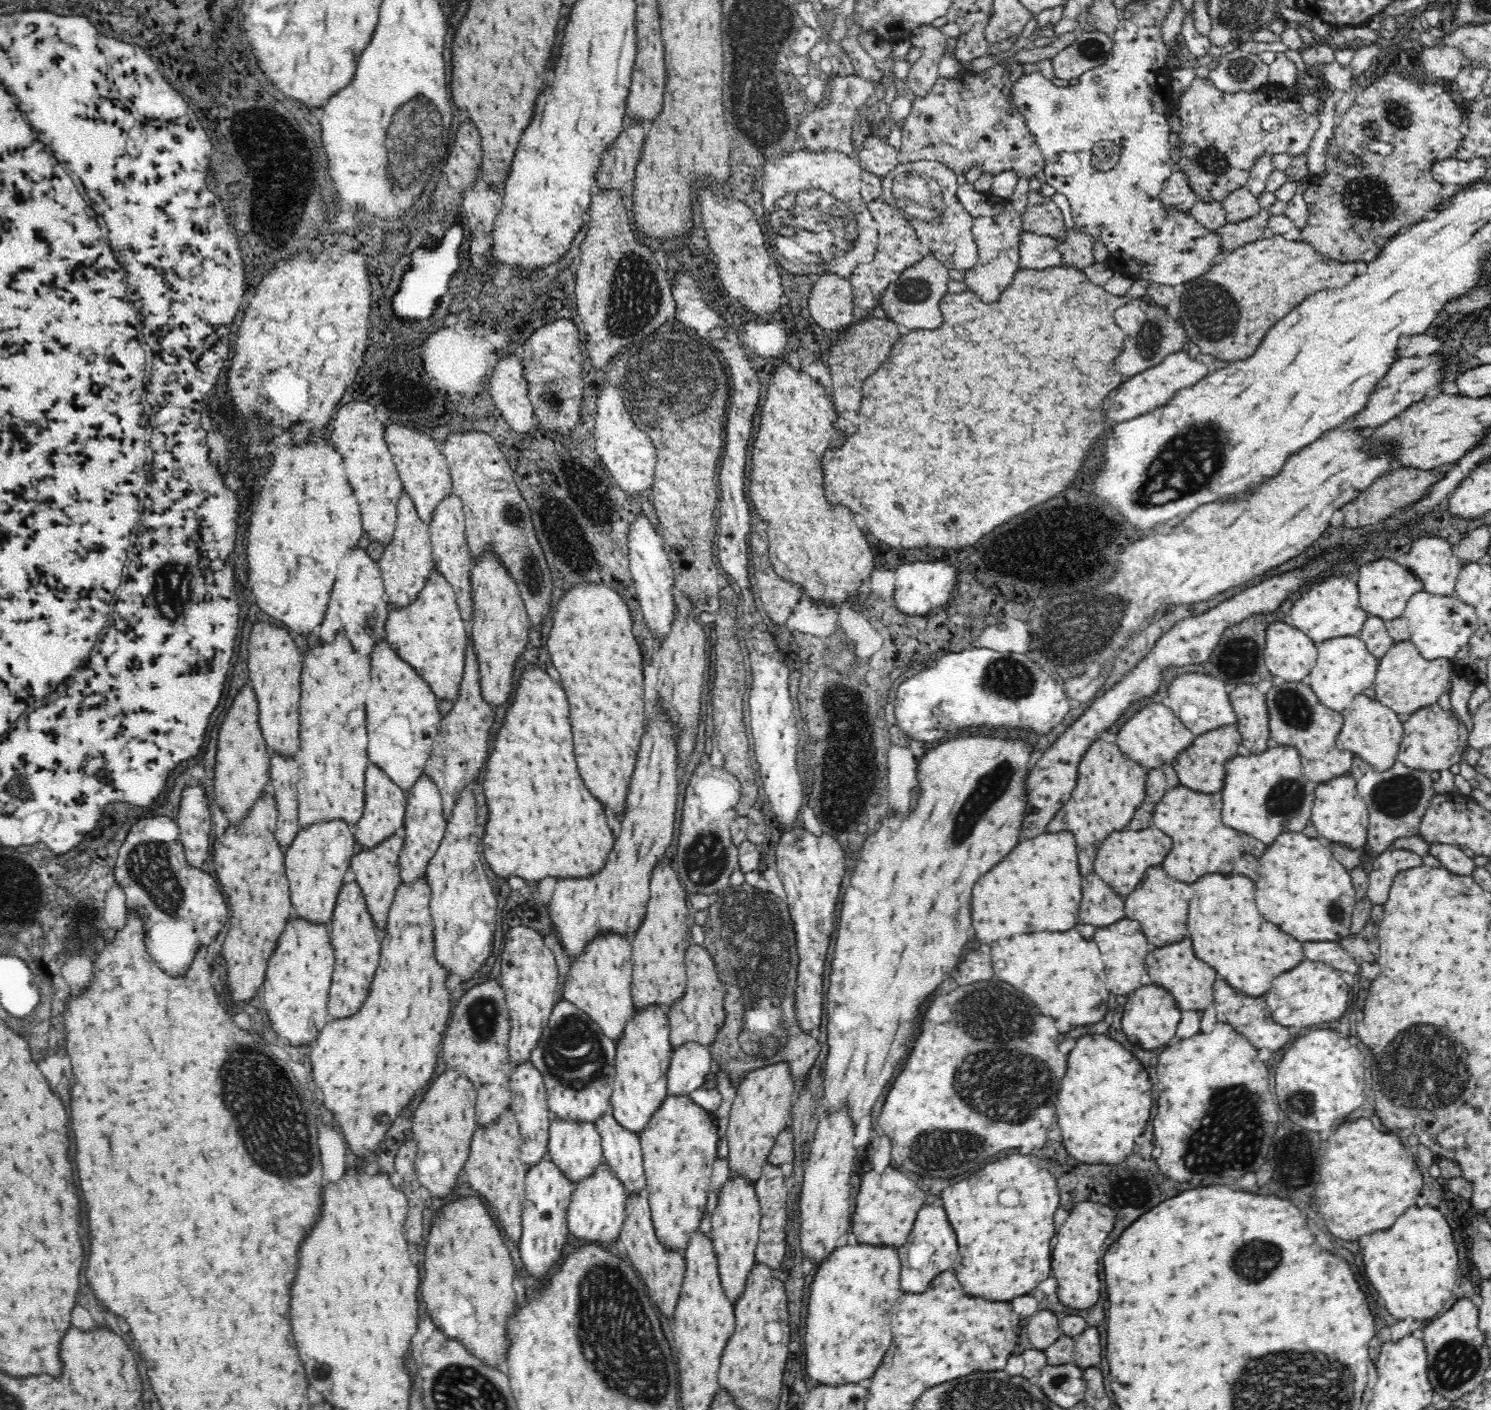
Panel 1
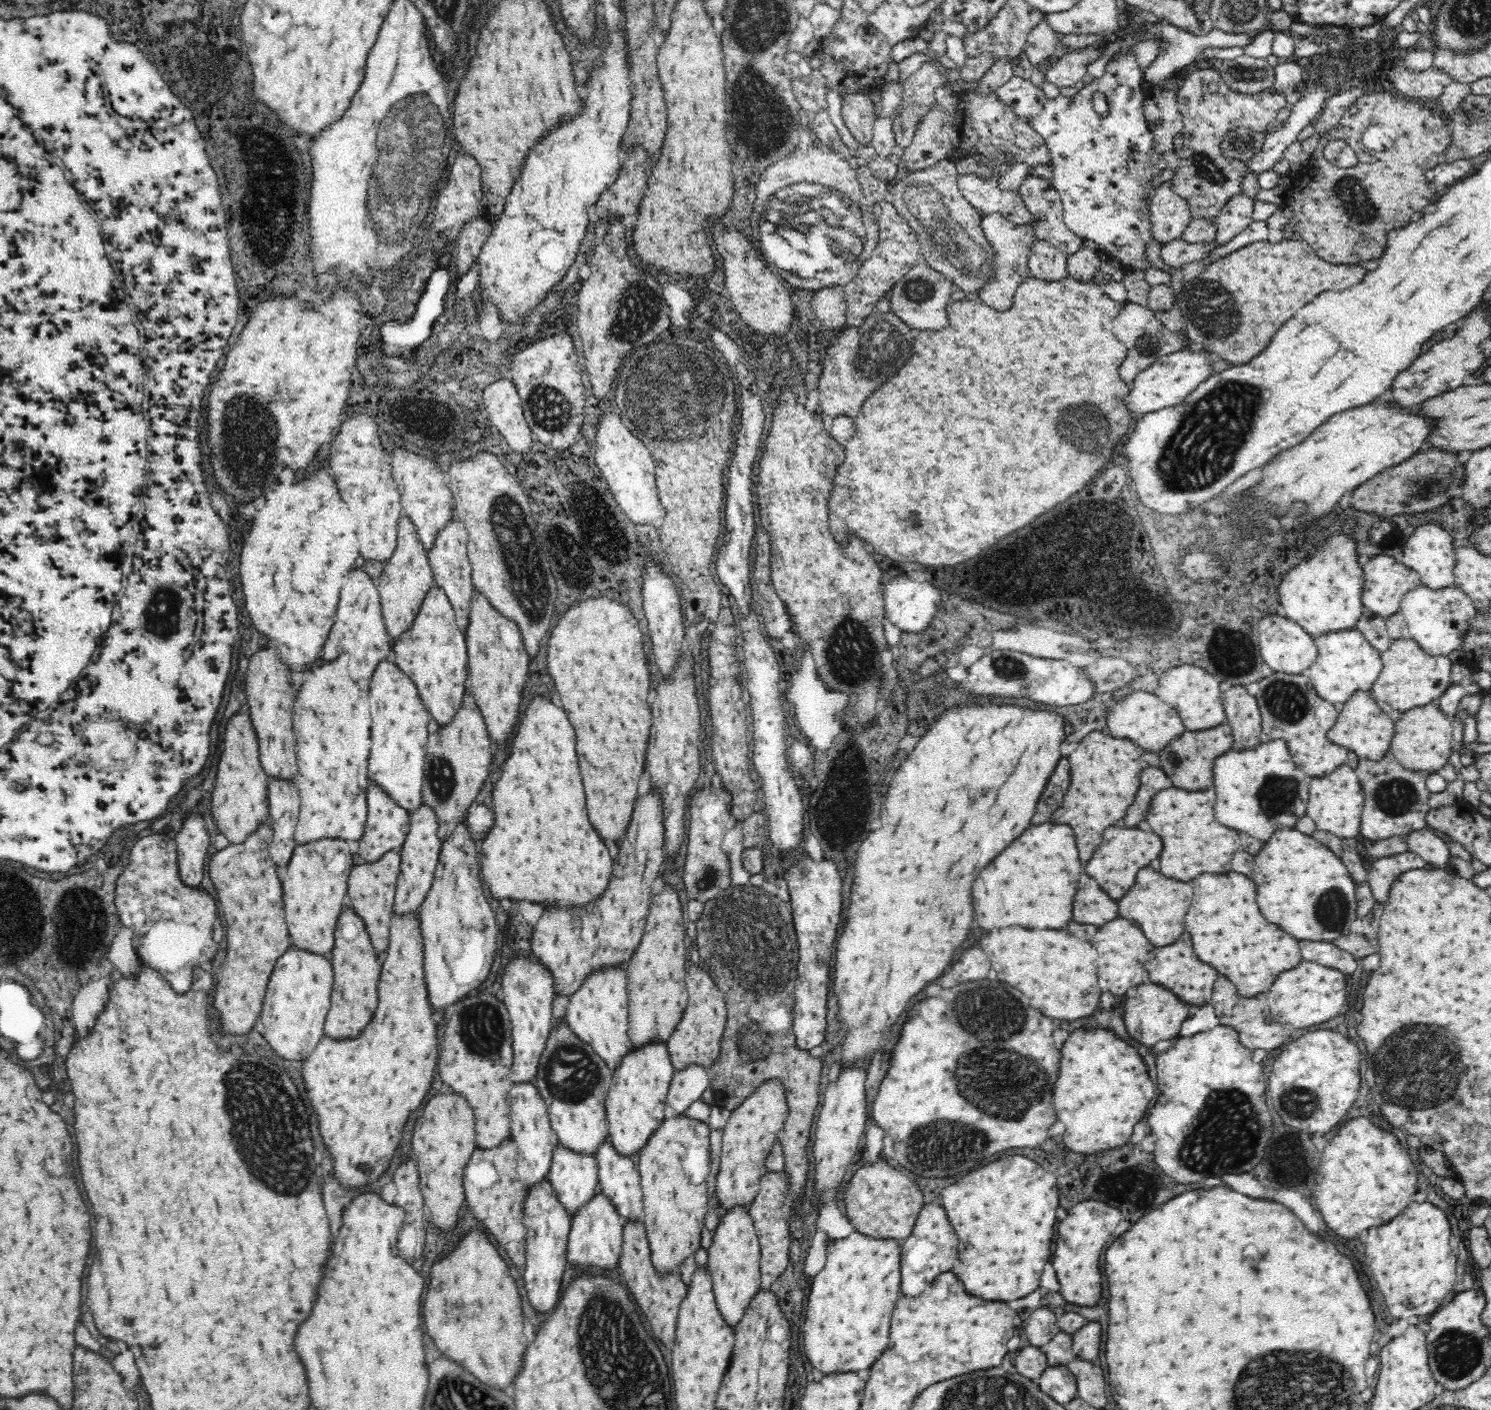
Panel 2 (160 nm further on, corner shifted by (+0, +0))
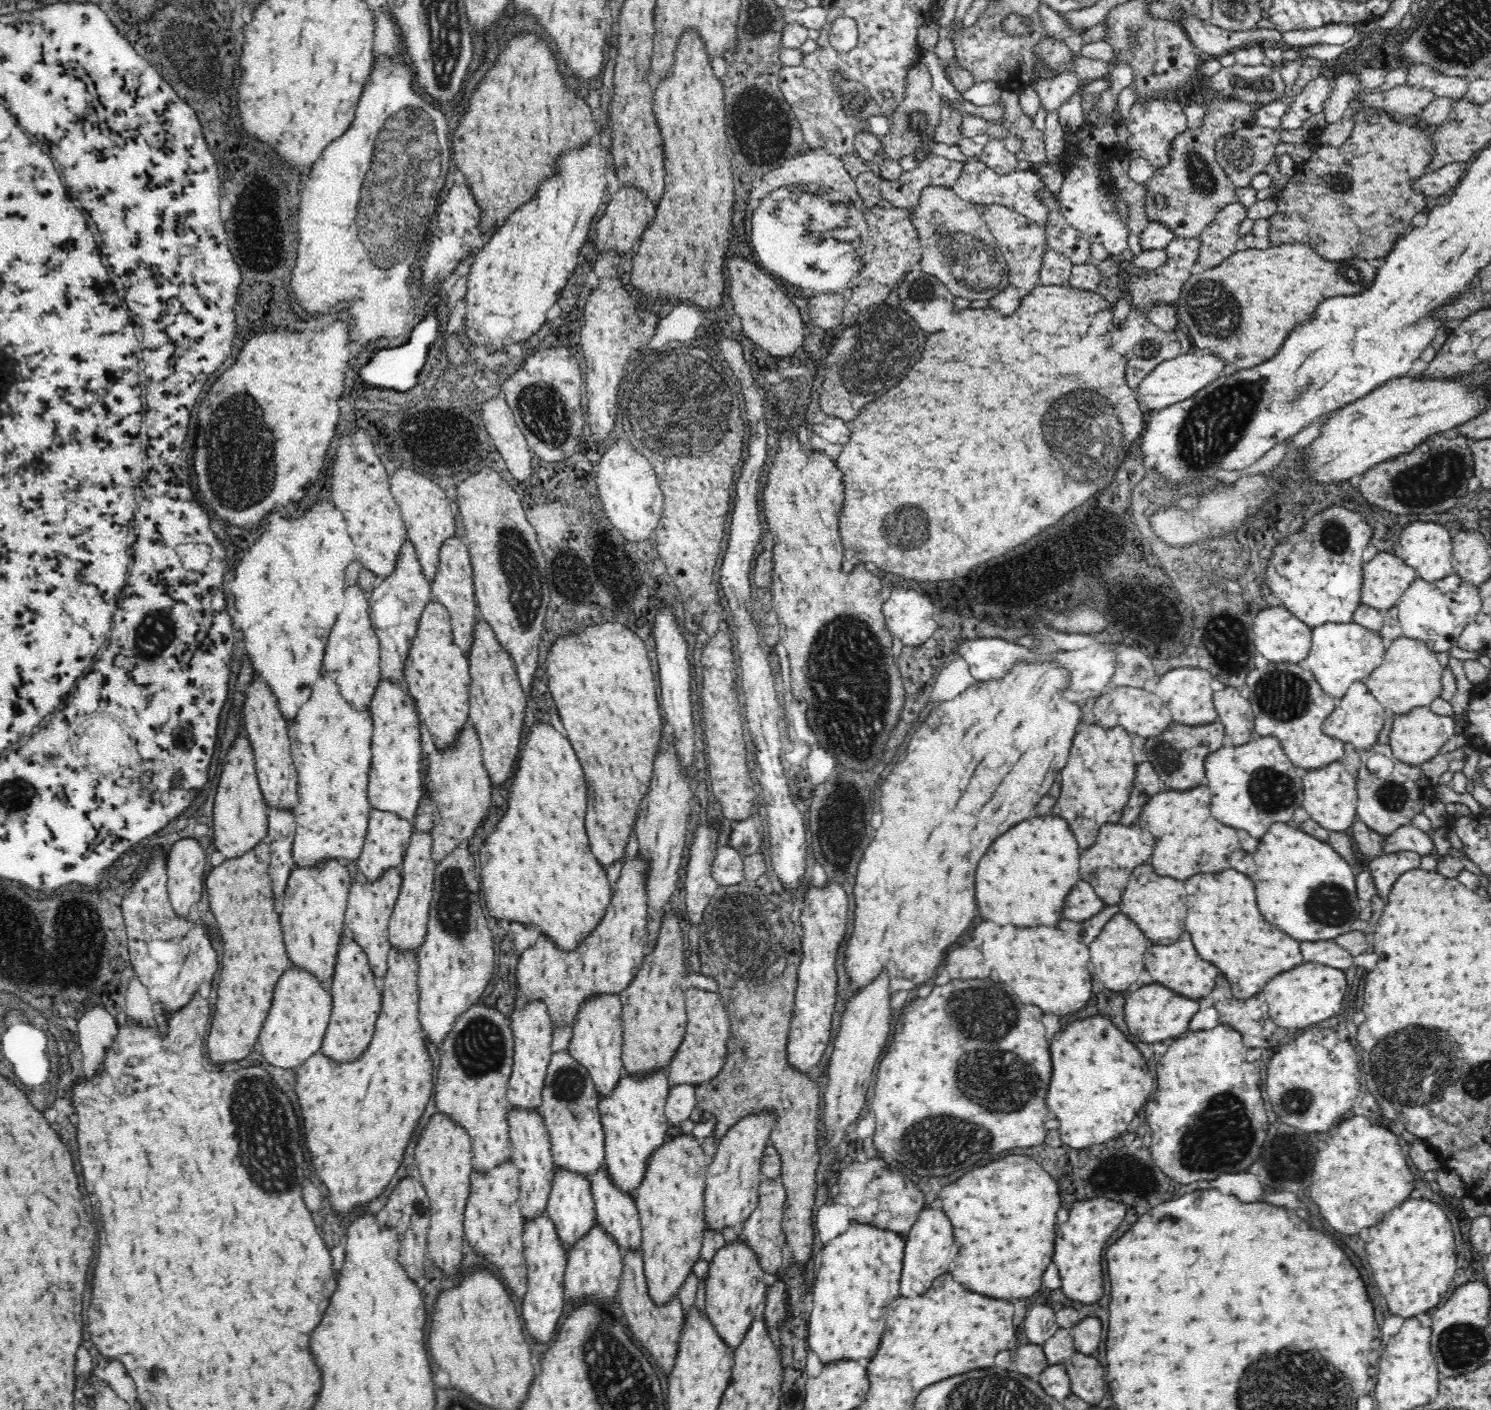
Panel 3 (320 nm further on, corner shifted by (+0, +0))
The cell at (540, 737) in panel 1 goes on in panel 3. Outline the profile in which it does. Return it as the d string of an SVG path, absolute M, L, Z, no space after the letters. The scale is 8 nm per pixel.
M542 720L530 726L519 755L516 772L510 778L506 810L479 850L480 885L492 918L503 924L510 920L536 922L560 947L570 949L598 924L612 898L608 874L594 856L584 830L588 790L582 764L572 742Z

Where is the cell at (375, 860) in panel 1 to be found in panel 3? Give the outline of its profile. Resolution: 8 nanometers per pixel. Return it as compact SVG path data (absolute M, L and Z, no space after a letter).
M400 866L385 868L374 880L364 882L351 880L347 909L345 912L345 927L350 928L352 935L360 947L366 951L372 971L377 977L384 977L387 972L388 951L391 949L389 939L389 918L397 901L402 882Z

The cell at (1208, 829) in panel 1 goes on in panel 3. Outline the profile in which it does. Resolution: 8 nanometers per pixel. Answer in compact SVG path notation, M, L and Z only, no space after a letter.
M1198 786L1186 792L1160 792L1150 798L1140 814L1140 826L1148 828L1156 838L1156 850L1152 866L1160 876L1172 876L1176 880L1188 880L1200 872L1228 870L1228 858L1240 848L1234 828L1216 822L1210 816L1209 786Z

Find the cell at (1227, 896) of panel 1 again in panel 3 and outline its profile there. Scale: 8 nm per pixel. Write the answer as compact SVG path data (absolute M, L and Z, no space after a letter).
M1226 870L1220 874L1192 876L1192 880L1186 880L1186 890L1188 890L1186 930L1192 934L1192 942L1200 958L1212 962L1220 972L1226 974L1236 998L1244 998L1244 1000L1252 998L1254 994L1262 992L1266 982L1274 978L1278 972L1286 972L1304 962L1298 950L1300 944L1290 936L1284 936L1284 932L1280 932L1274 924L1268 924L1258 912L1254 884L1246 874L1236 870Z

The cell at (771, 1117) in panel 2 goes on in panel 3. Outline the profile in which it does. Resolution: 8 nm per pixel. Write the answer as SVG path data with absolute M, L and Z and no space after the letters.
M772 1108L756 1110L748 1113L744 1118L736 1121L719 1140L719 1146L715 1156L710 1159L706 1172L706 1188L704 1194L704 1206L706 1209L707 1226L710 1229L724 1230L726 1227L740 1229L742 1222L752 1214L759 1203L759 1186L763 1179L761 1168L764 1152L770 1145L772 1130L776 1126L776 1111Z

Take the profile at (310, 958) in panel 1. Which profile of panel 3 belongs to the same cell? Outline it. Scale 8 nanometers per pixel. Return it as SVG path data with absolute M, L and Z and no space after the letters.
M290 964L276 980L272 1006L259 1032L262 1054L268 1062L282 1068L300 1066L311 1054L321 1049L333 1008L331 991L308 969Z

